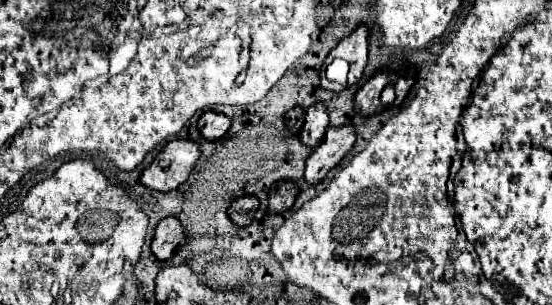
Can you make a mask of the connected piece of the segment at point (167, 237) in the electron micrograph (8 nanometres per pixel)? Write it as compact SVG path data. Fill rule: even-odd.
M173 216L161 220L155 230L155 238L151 242L151 250L157 256L157 260L169 260L173 252L183 244L185 244L185 234L181 222Z

